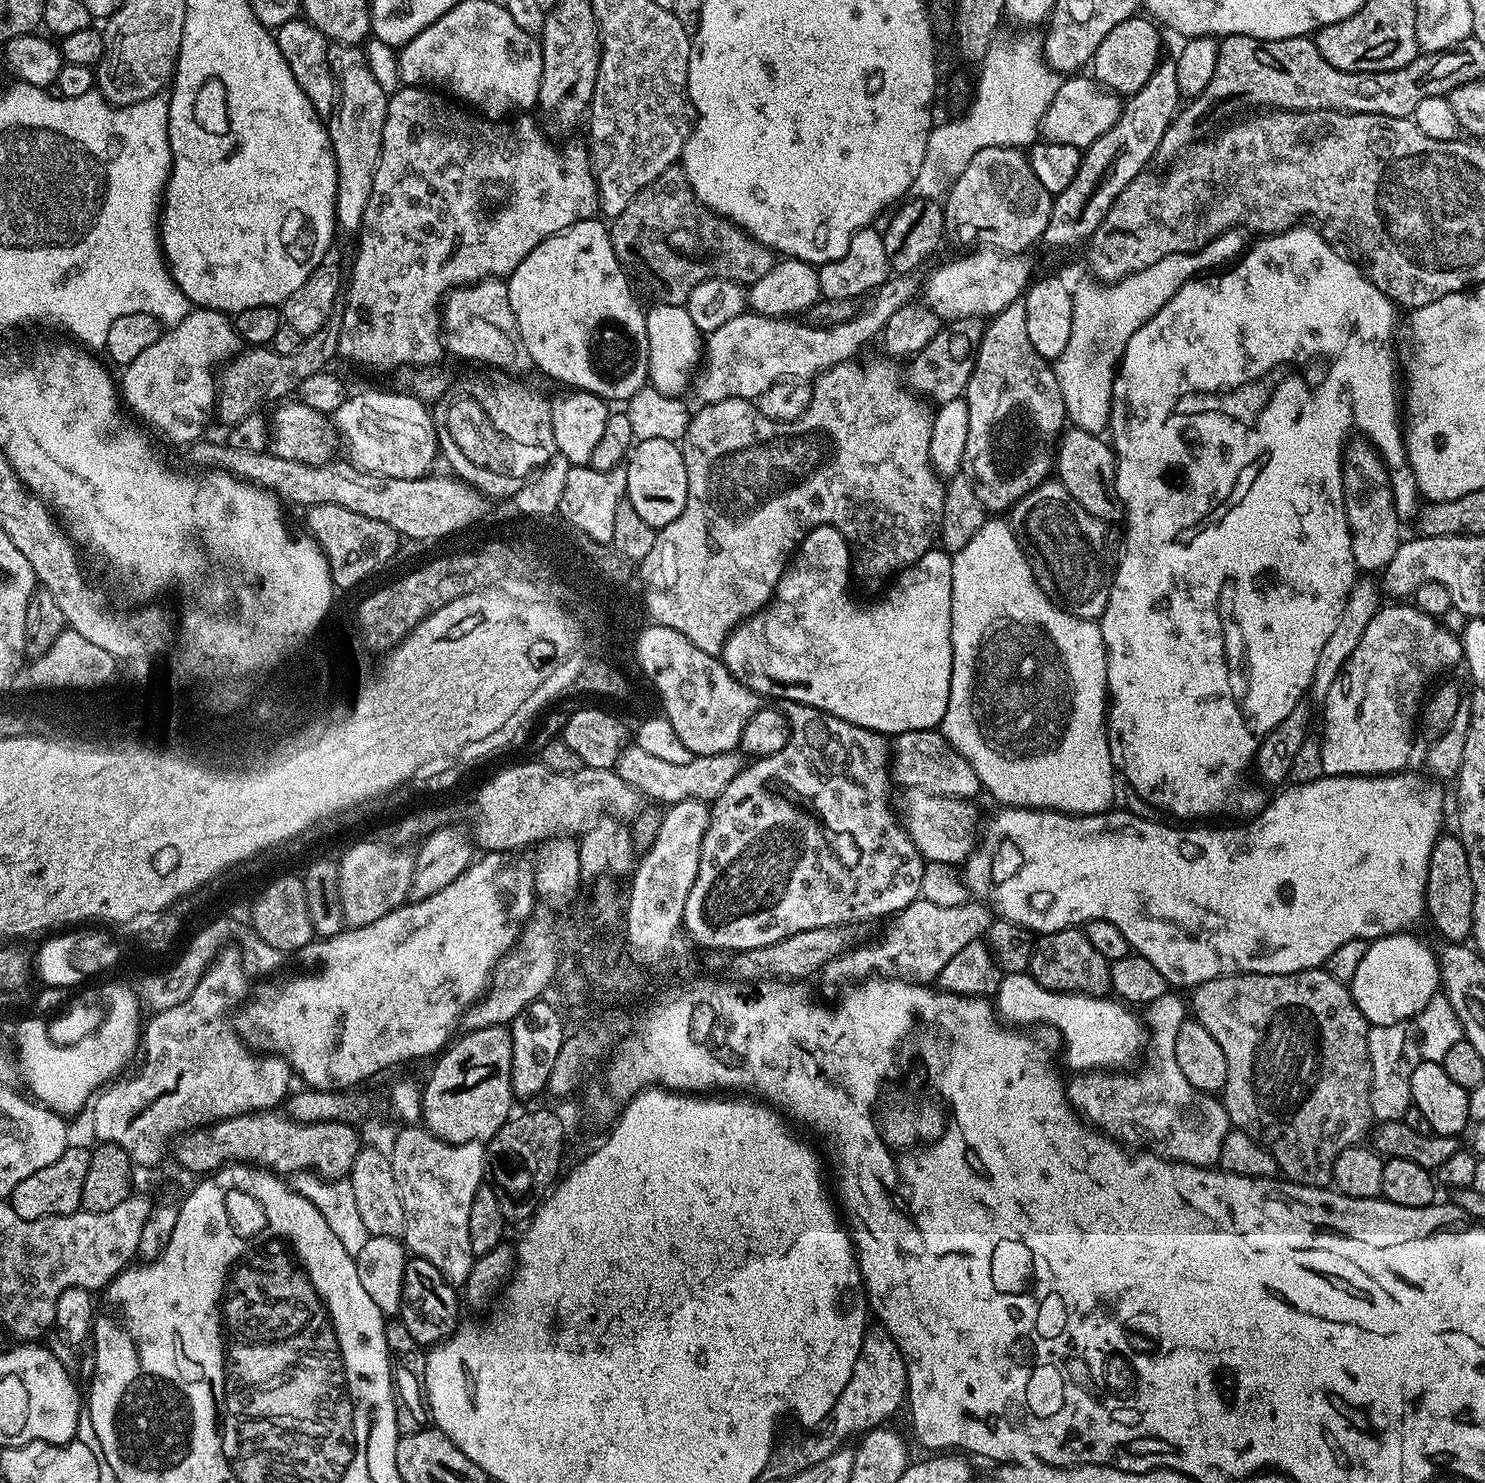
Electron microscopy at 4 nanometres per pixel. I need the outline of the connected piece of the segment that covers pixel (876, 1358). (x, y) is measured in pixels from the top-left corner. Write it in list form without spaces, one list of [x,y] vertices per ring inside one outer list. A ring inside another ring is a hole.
[[[869,1327],[864,1334],[862,1350],[858,1350],[858,1362],[854,1362],[854,1374],[850,1374],[846,1390],[842,1390],[838,1402],[834,1402],[830,1414],[826,1414],[820,1424],[818,1435],[830,1442],[833,1450],[843,1448],[851,1436],[859,1437],[888,1422],[886,1420],[899,1410],[900,1404],[902,1408],[907,1391],[908,1375],[898,1346],[884,1328]]]

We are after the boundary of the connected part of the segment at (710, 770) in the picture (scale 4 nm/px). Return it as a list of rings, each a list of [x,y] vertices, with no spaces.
[[[632,742],[621,751],[616,759],[614,771],[635,792],[640,793],[645,801],[657,800],[663,806],[671,806],[687,800],[711,802],[729,785],[737,773],[743,771],[743,757],[735,751],[716,751],[710,756],[693,756],[686,762],[662,762],[658,758],[650,758],[648,754]]]

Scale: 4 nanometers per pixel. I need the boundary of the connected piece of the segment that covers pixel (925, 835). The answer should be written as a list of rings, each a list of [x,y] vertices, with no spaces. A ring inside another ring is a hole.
[[[914,788],[903,789],[902,795],[897,800],[895,797],[894,808],[897,813],[904,812],[902,827],[921,857],[928,862],[949,866],[965,861],[974,846],[974,833],[977,831],[975,806],[967,799],[938,797],[937,794]]]

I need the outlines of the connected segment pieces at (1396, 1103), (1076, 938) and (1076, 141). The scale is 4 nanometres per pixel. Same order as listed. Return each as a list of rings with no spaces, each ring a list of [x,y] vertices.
[[[1411,1023],[1373,1024],[1368,1030],[1368,1053],[1372,1067],[1370,1106],[1377,1121],[1403,1120],[1406,1110],[1413,1107],[1410,1078],[1420,1065],[1417,1030]]]
[[[1069,926],[1057,932],[1046,932],[1035,937],[1032,945],[1032,957],[1028,963],[1028,972],[1048,992],[1081,992],[1091,998],[1104,998],[1112,991],[1109,961],[1086,942],[1079,927]]]
[[[1069,75],[1054,94],[1038,129],[1039,135],[1047,143],[1065,144],[1083,150],[1102,138],[1102,134],[1106,134],[1106,130],[1110,130],[1110,126],[1118,122],[1122,107],[1121,97],[1105,90],[1095,79],[1085,76]]]

